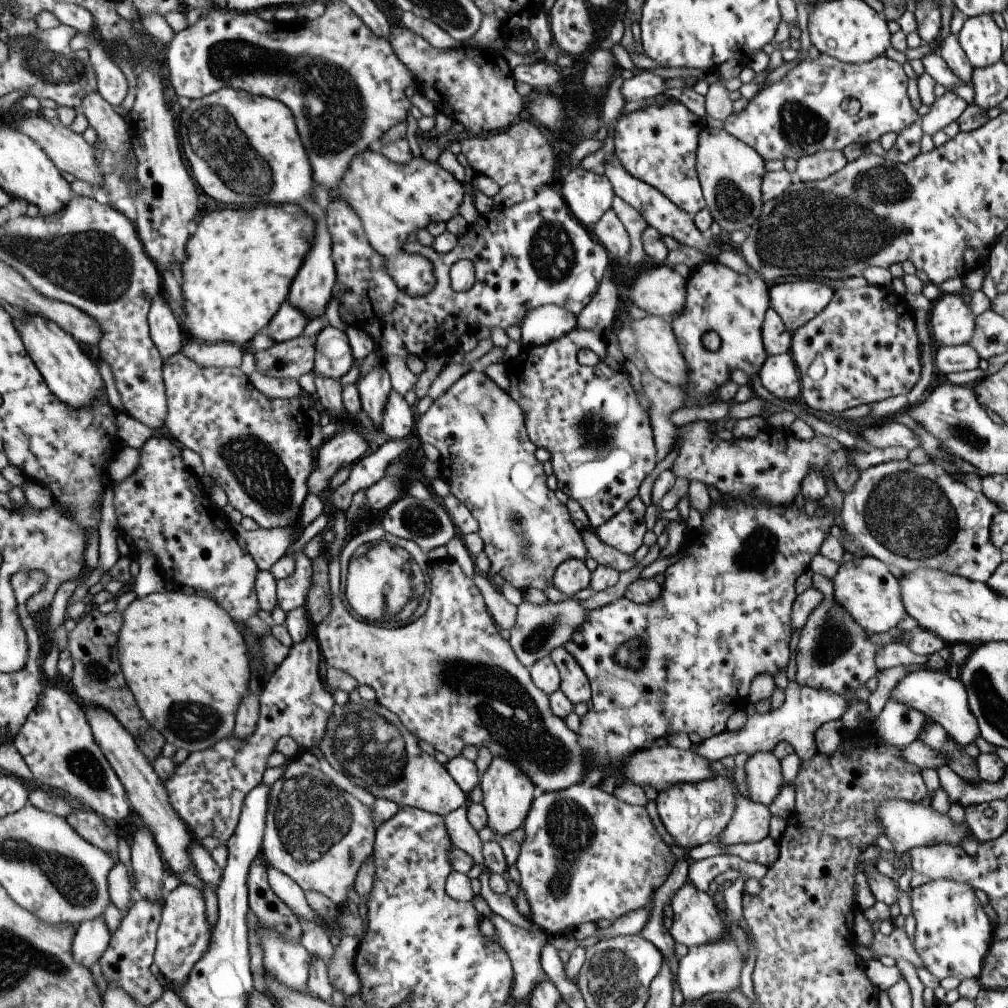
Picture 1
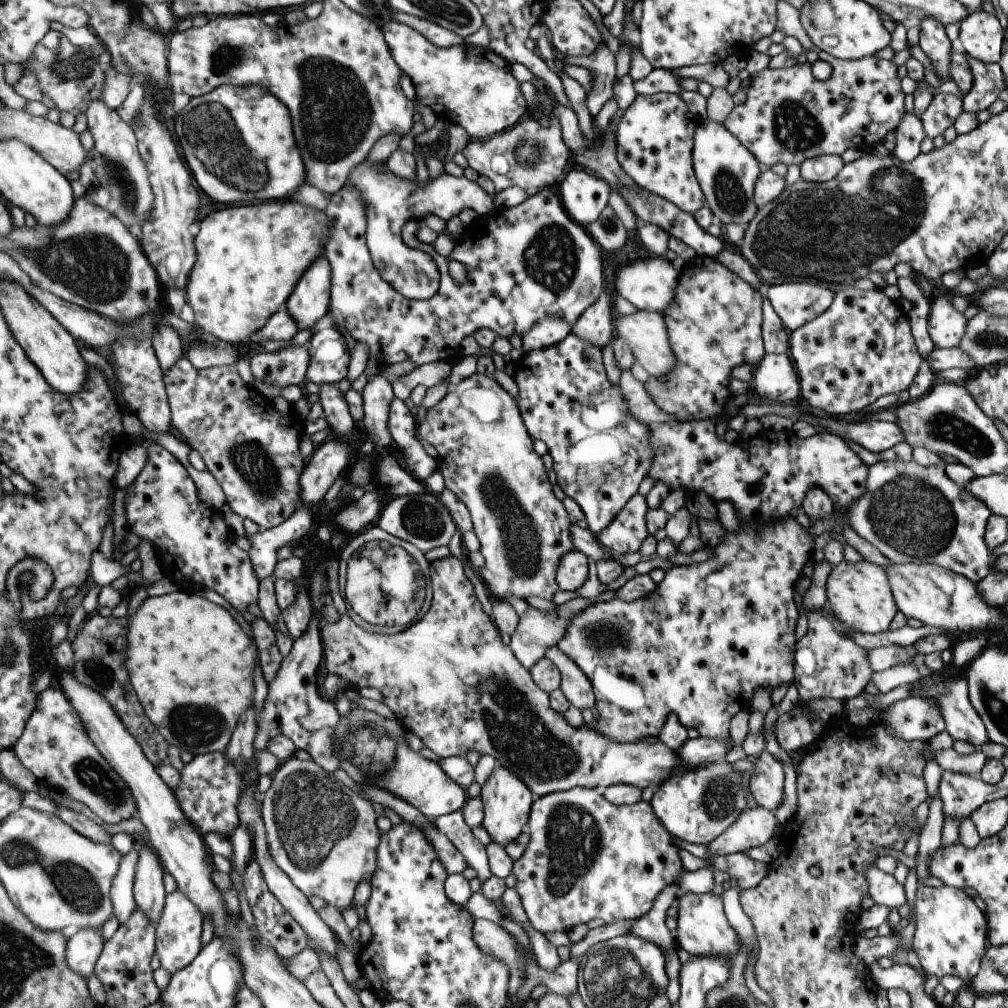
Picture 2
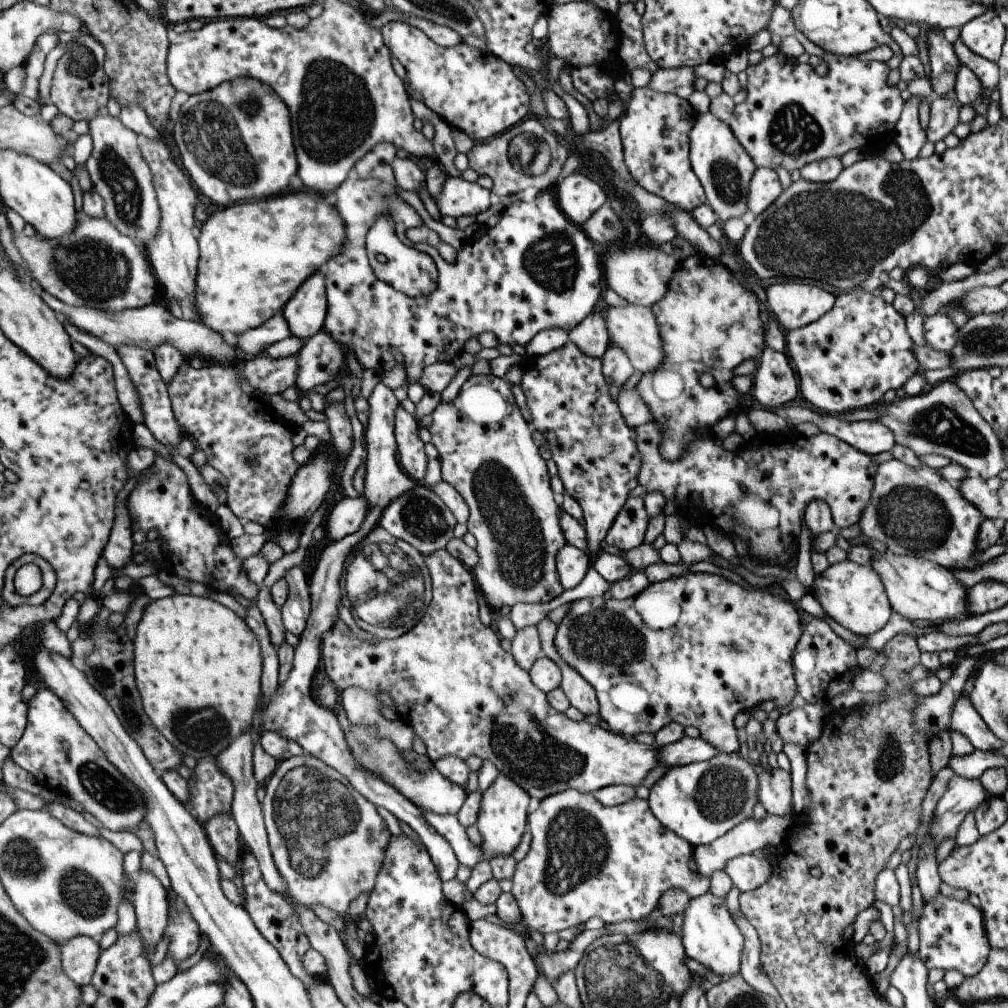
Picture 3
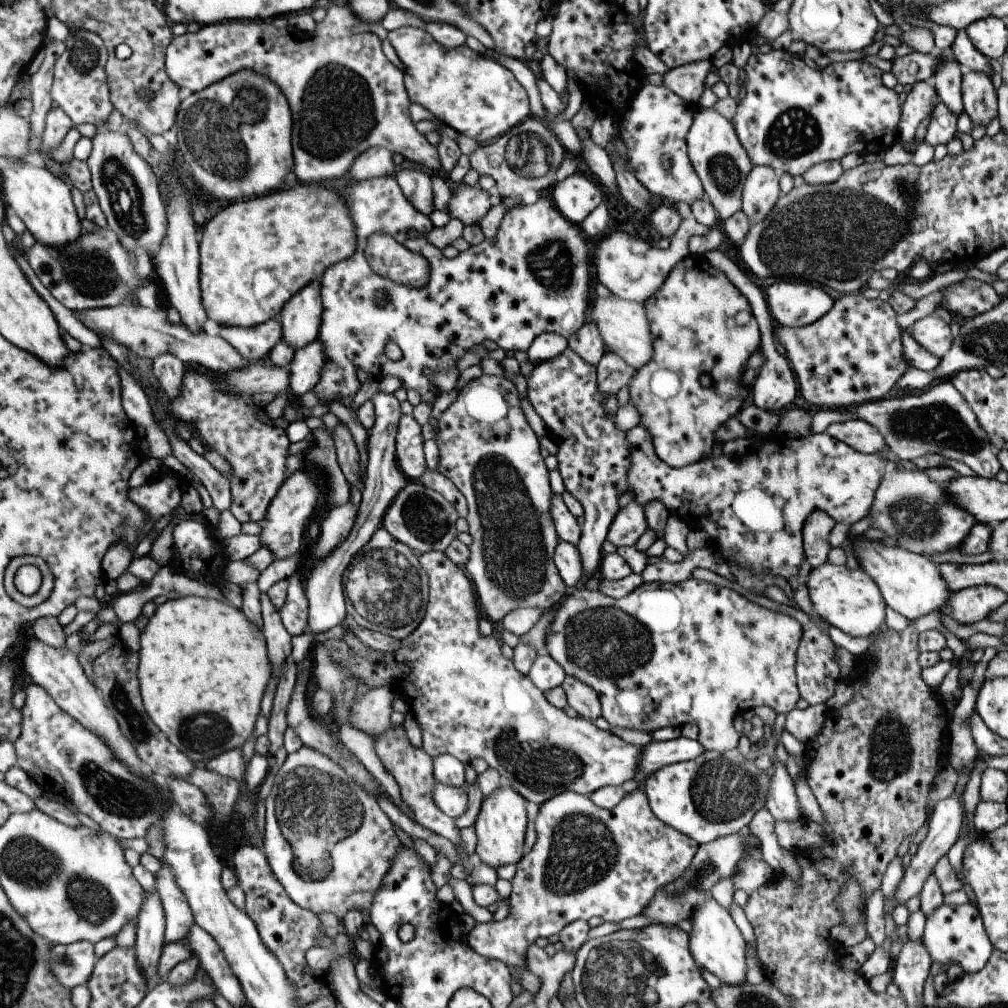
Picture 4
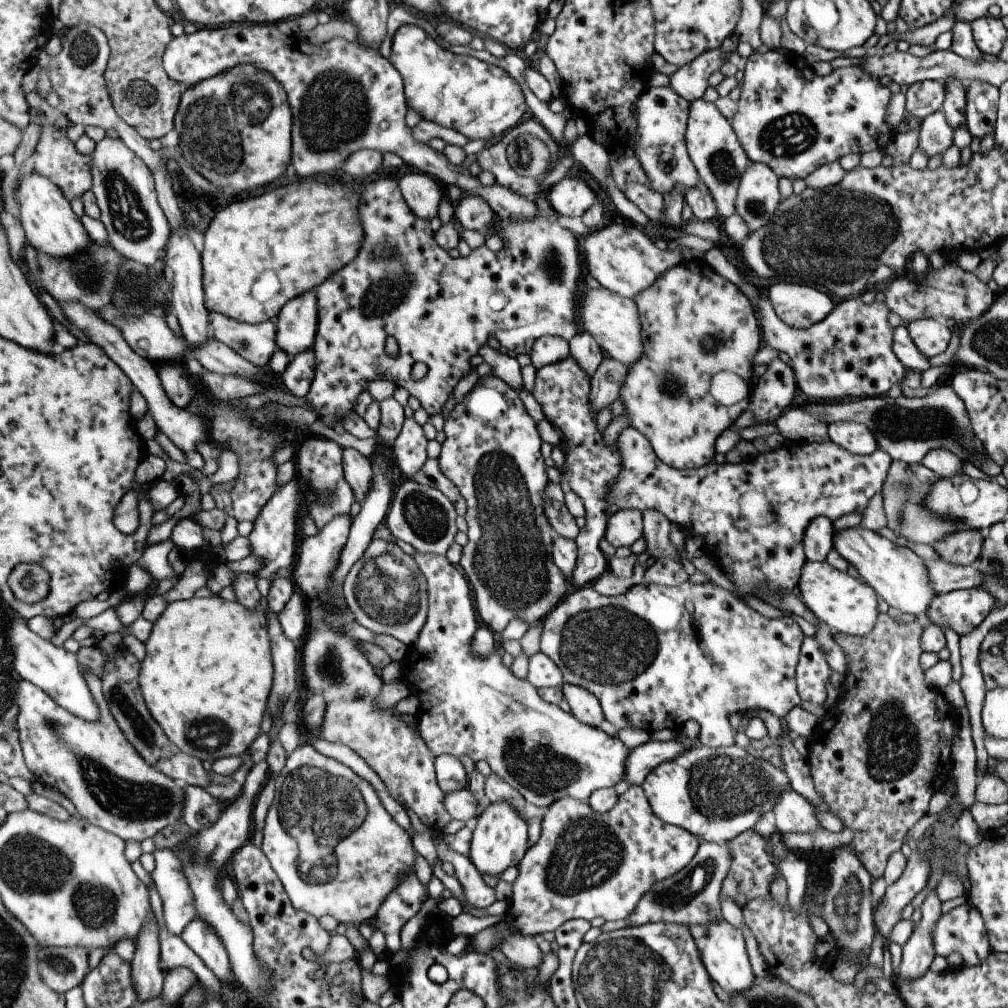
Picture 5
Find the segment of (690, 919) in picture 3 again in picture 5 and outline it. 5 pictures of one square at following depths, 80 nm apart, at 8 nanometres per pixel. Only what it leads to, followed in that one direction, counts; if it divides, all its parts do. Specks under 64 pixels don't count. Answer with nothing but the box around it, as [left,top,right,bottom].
[695,918,753,995]

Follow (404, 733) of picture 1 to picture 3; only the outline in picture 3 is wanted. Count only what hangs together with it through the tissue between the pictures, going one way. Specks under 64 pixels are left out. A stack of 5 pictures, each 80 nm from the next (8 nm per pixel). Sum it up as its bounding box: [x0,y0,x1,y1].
[345,724,467,815]

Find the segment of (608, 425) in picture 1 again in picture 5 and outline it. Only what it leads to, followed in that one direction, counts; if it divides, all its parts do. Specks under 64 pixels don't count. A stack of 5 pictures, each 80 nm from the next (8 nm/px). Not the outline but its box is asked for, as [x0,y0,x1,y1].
[532,355,620,590]

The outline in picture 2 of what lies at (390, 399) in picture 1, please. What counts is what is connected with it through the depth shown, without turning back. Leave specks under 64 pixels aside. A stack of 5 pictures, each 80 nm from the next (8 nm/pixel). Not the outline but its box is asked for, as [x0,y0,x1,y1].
[387,397,437,481]

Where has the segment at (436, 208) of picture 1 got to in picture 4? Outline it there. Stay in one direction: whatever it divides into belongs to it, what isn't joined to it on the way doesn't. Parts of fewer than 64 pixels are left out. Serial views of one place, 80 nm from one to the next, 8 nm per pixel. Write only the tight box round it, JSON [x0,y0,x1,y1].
[364,183,490,287]

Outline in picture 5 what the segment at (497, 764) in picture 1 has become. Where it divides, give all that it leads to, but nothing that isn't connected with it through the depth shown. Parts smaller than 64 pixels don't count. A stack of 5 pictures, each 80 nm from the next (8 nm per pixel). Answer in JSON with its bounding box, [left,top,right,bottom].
[467,797,527,877]

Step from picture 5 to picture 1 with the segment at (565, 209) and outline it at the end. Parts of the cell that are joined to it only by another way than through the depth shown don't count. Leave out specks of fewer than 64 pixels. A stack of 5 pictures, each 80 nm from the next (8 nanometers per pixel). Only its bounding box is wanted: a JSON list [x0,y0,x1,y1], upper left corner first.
[561,167,614,226]

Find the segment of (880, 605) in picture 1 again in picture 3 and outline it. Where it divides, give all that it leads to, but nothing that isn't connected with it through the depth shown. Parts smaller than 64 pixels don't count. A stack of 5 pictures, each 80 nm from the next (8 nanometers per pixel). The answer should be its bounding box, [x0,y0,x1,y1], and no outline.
[810,560,892,637]

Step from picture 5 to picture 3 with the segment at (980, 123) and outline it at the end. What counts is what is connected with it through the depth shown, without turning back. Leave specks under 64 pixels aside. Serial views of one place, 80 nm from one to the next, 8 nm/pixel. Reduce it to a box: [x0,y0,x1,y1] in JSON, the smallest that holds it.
[954,64,990,116]

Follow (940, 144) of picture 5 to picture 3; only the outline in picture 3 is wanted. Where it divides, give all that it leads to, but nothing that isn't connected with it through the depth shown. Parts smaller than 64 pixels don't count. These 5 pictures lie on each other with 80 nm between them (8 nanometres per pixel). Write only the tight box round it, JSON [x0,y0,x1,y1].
[924,94,960,144]

